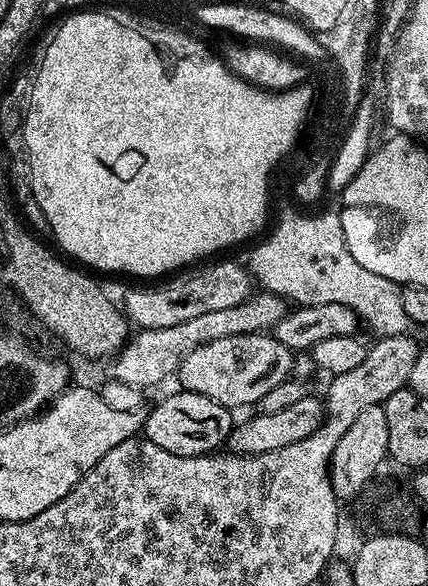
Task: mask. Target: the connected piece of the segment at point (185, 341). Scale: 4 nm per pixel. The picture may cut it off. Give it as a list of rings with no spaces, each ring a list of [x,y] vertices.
[[[261,289],[250,295],[247,301],[231,305],[231,309],[215,309],[211,313],[201,314],[200,317],[191,317],[191,321],[183,321],[183,325],[171,325],[167,329],[138,330],[125,346],[112,356],[108,364],[109,371],[113,374],[110,376],[118,383],[148,389],[163,382],[168,375],[172,376],[180,367],[182,359],[204,343],[210,343],[212,339],[219,337],[268,332],[275,325],[279,325],[279,321],[283,321],[286,312],[287,300],[284,296]]]

